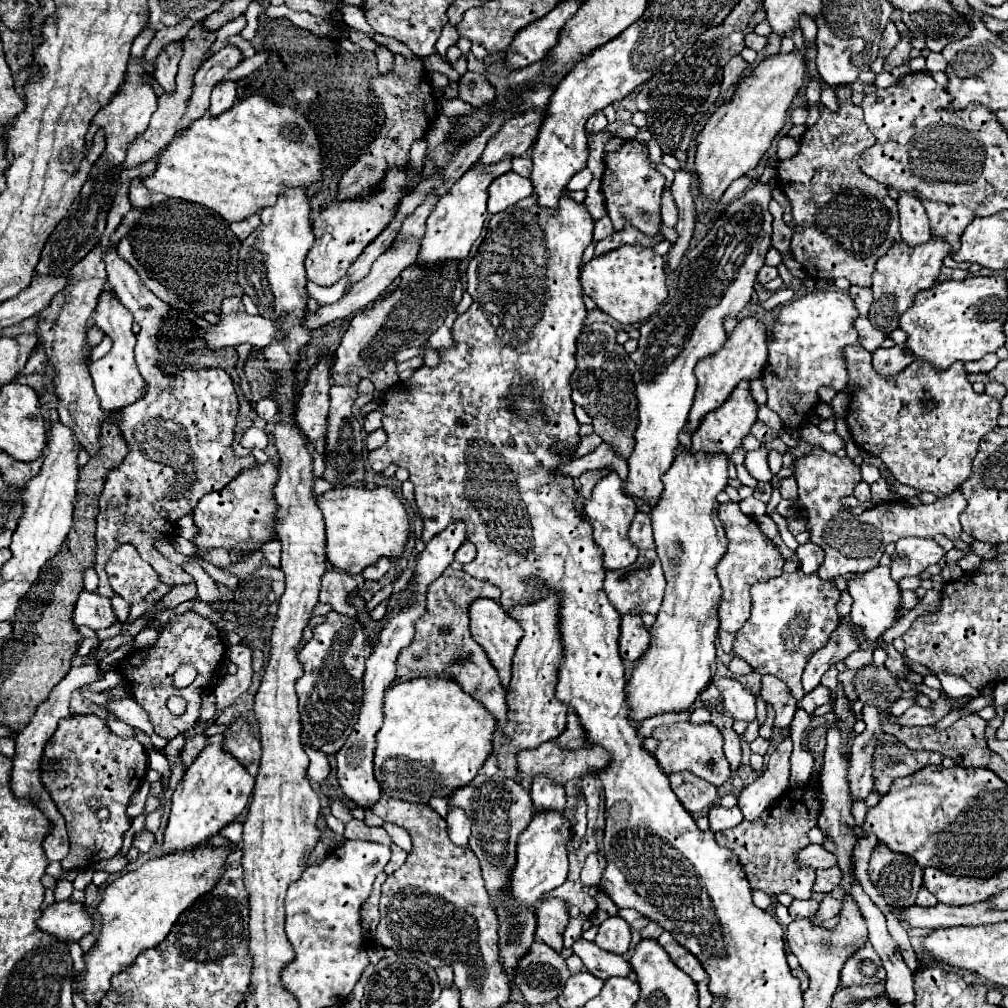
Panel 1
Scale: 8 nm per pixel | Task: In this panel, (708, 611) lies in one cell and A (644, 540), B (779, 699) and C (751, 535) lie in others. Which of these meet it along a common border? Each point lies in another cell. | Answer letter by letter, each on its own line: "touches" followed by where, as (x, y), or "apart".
A: touches (659, 561)
B: apart
C: touches (717, 564)

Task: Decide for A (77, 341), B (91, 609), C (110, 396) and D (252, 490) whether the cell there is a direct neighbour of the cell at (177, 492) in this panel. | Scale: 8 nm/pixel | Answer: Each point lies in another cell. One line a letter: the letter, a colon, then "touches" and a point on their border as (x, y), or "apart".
A: touches (104, 263)
B: touches (102, 595)
C: touches (139, 373)
D: touches (219, 489)

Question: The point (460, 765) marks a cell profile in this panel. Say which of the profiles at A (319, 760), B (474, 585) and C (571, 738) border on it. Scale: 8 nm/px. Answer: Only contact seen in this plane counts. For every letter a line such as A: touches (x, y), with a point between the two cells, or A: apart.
A: apart
B: touches (469, 695)
C: apart

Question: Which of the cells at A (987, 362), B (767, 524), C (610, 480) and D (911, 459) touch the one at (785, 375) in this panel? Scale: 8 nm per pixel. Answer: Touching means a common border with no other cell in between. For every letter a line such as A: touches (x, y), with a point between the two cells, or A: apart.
A: apart
B: apart
C: apart
D: touches (846, 363)

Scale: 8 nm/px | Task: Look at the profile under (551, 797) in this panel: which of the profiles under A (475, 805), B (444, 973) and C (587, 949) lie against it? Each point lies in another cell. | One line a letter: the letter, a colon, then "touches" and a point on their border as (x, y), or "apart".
A: touches (530, 798)
B: apart
C: apart

